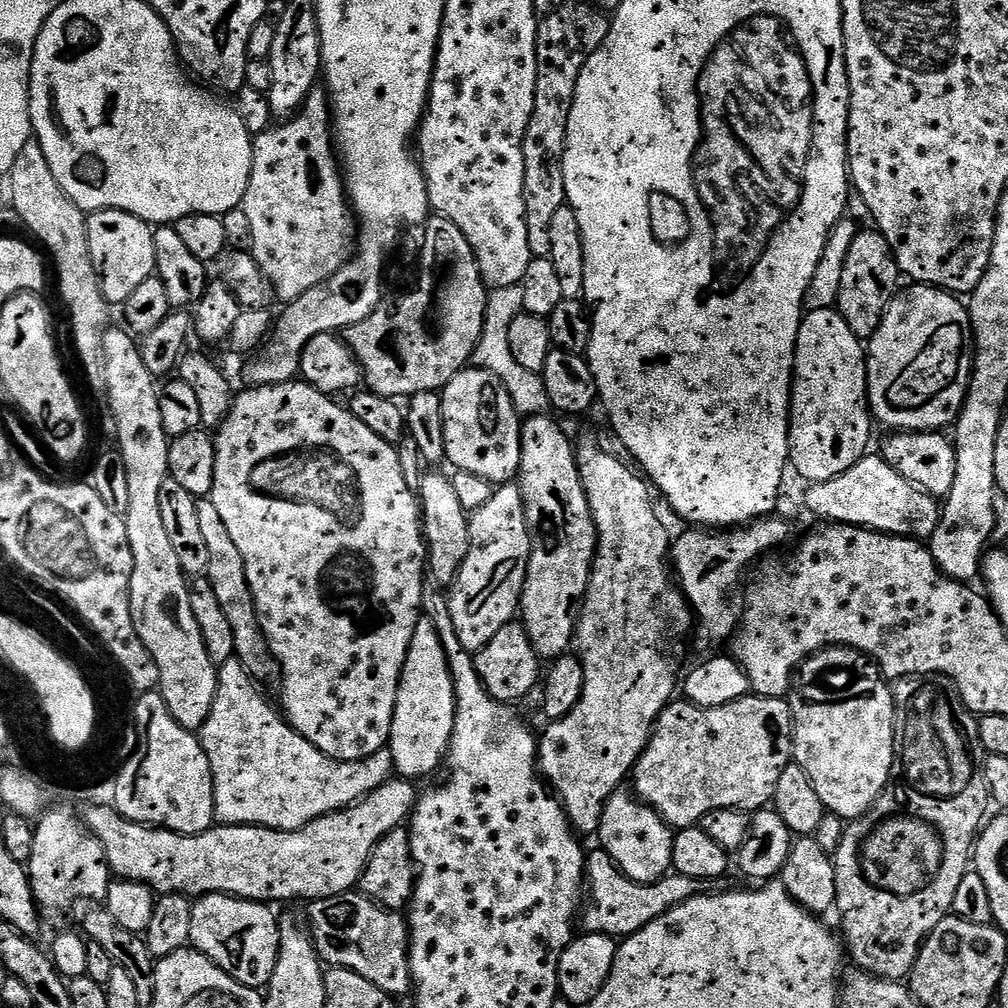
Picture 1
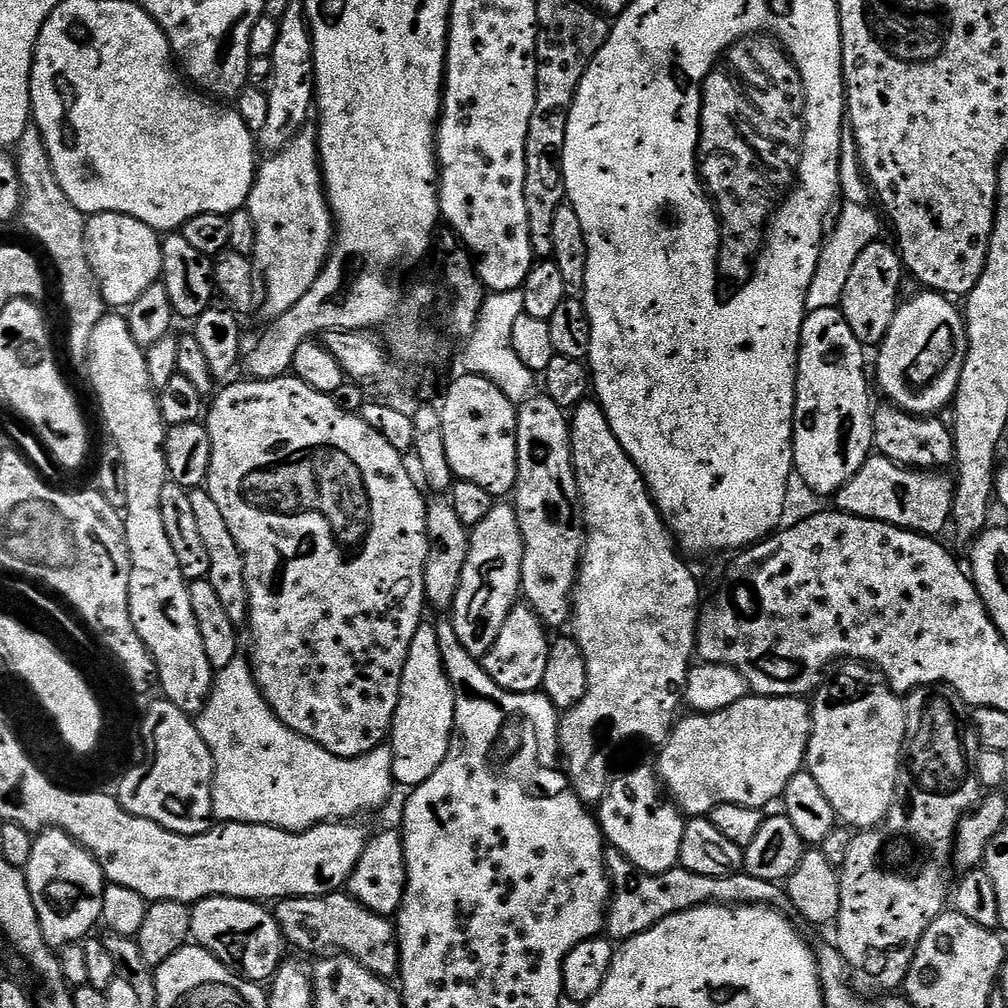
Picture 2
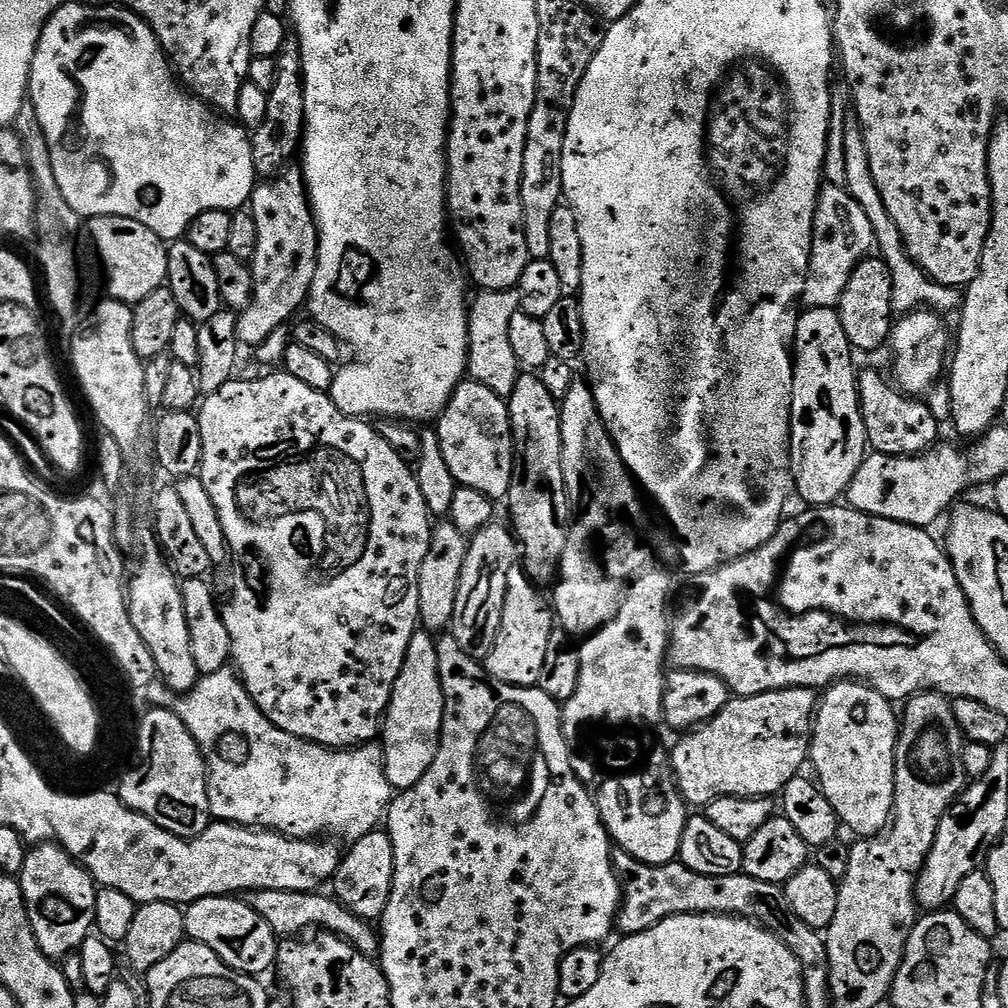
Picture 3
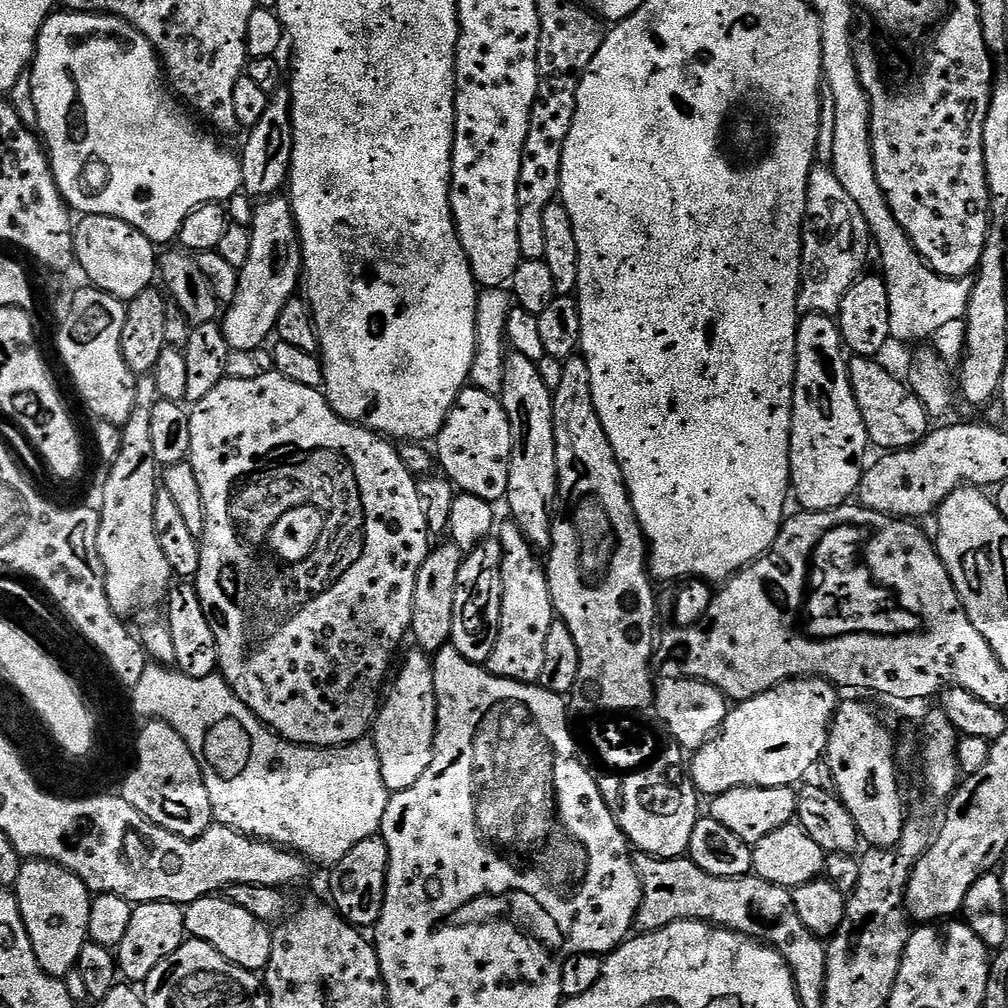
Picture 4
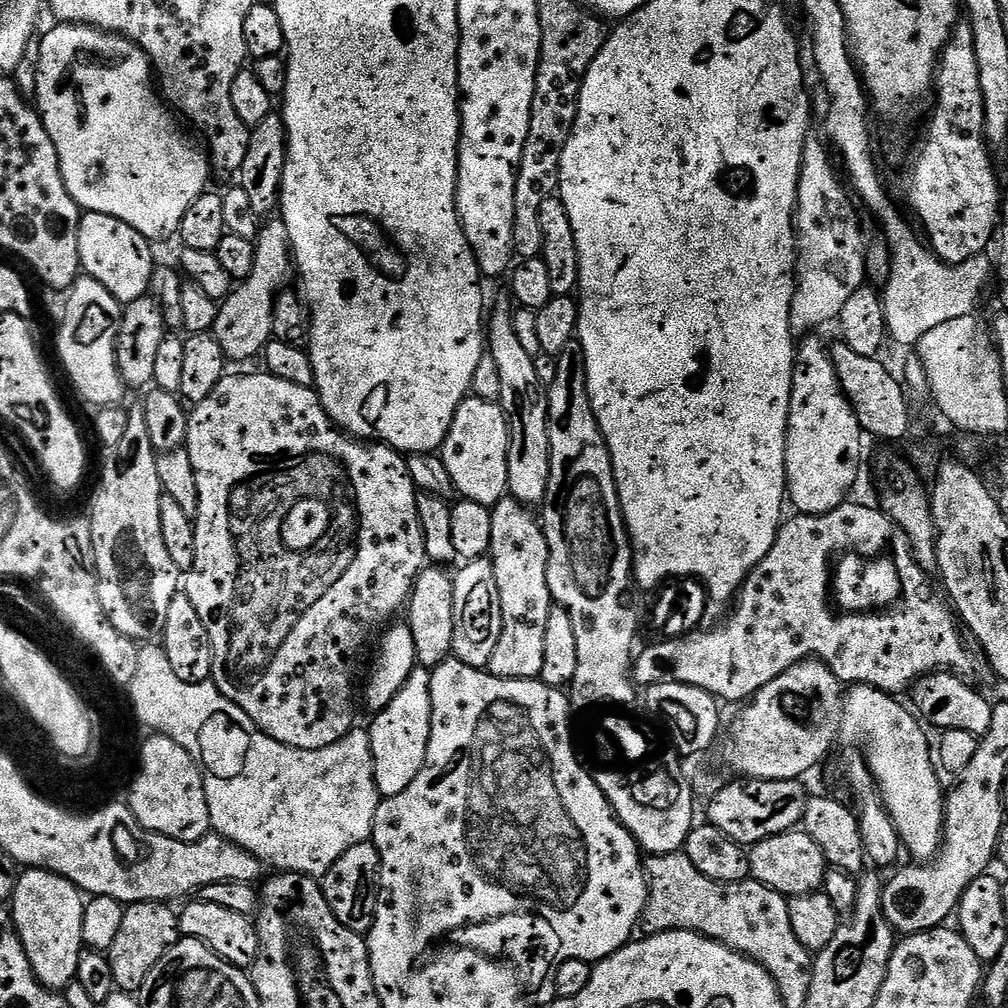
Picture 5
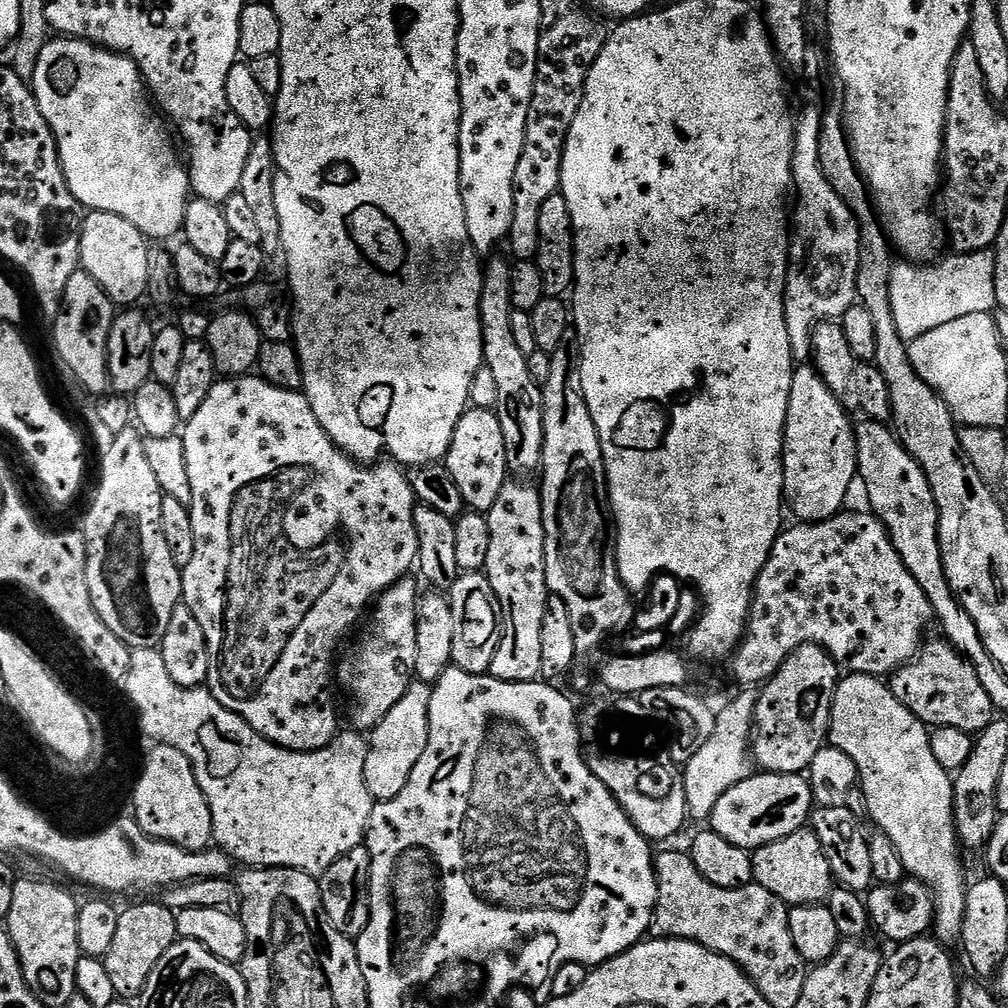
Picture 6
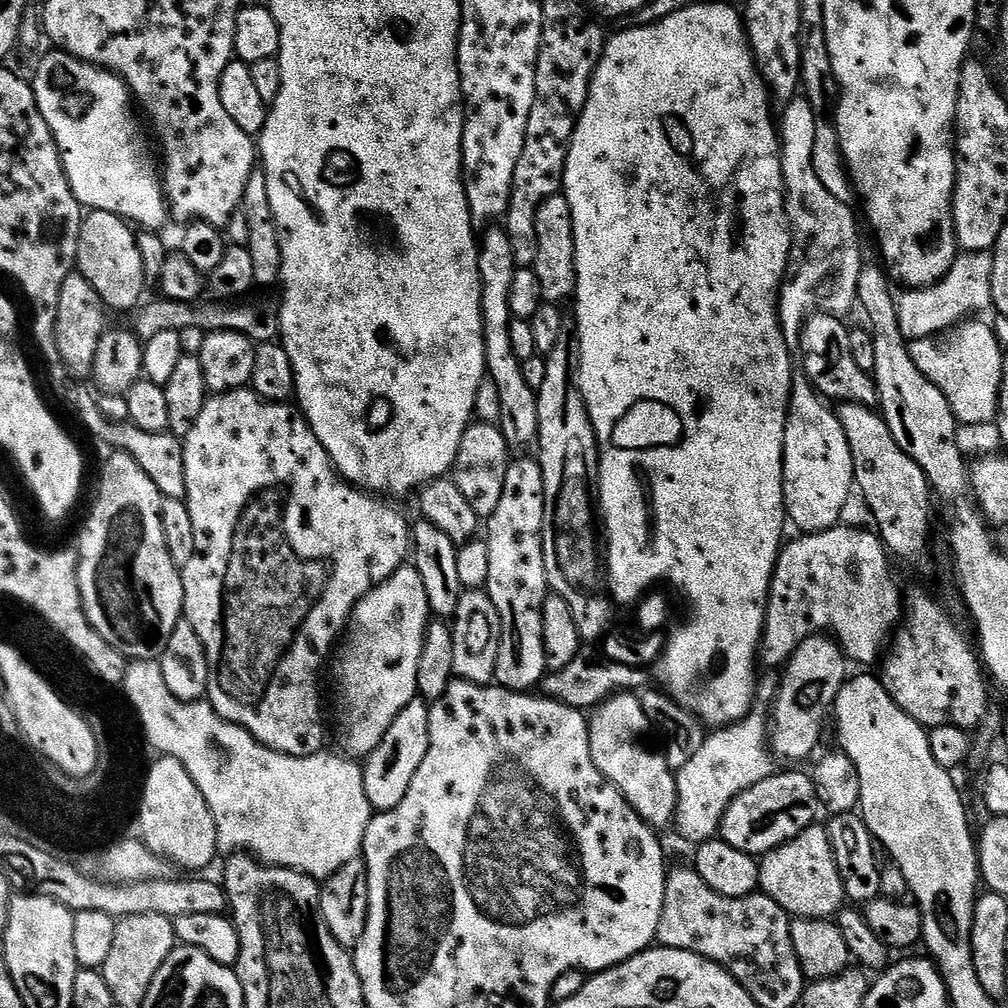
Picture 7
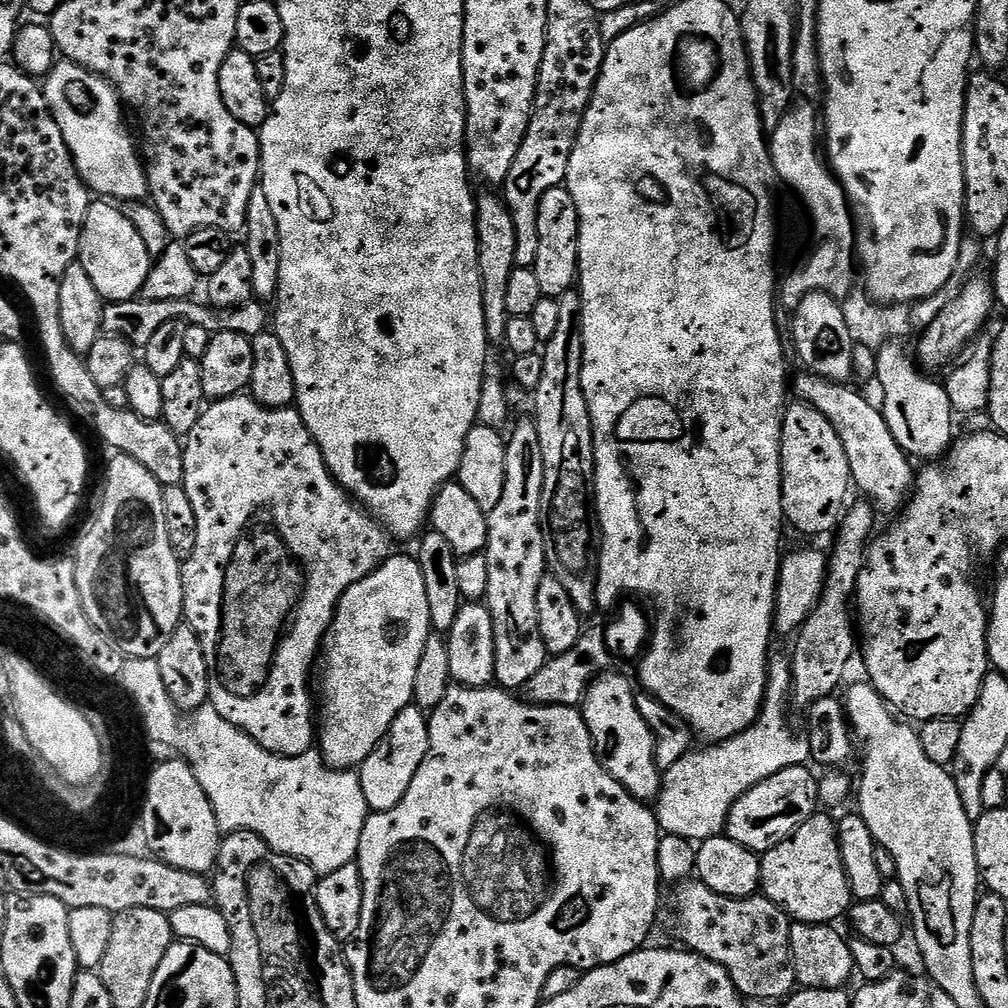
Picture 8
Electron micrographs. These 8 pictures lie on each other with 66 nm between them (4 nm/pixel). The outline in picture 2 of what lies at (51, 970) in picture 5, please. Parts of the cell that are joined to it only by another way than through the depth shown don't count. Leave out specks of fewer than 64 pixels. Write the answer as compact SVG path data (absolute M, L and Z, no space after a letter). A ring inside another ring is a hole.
M46 828L39 833L33 839L24 876L28 879L28 889L34 898L34 906L42 922L42 934L49 948L59 950L65 944L83 941L91 933L88 931L96 923L101 923L106 887L104 868L69 832Z

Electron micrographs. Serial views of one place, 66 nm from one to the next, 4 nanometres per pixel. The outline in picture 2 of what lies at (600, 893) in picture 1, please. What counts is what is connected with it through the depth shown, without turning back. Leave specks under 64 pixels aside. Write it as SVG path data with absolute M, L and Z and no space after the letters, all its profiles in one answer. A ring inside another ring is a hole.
M627 862L621 865L614 872L614 891L606 909L606 932L616 942L642 934L670 914L690 910L700 904L767 904L777 910L783 909L786 904L786 892L779 883L754 878L743 870L732 876L707 876L677 866L650 876L637 872Z

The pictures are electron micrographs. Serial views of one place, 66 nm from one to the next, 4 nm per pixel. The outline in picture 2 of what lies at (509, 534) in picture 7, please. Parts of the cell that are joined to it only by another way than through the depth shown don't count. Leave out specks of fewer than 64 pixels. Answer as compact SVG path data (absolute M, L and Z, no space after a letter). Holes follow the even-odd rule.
M527 606L513 607L506 622L502 622L502 630L498 630L498 638L494 638L494 646L482 658L486 674L502 690L507 692L535 692L543 685L546 674L546 658L550 636L546 625L531 608Z

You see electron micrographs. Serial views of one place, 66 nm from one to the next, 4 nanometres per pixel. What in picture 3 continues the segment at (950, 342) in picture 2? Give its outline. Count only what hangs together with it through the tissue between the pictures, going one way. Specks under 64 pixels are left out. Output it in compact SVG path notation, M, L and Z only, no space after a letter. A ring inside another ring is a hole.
M917 310L907 313L903 318L895 321L890 337L890 349L896 355L896 377L895 383L901 392L913 397L920 398L936 384L936 379L943 377L946 372L946 361L950 356L950 332L944 325L945 317L932 310Z

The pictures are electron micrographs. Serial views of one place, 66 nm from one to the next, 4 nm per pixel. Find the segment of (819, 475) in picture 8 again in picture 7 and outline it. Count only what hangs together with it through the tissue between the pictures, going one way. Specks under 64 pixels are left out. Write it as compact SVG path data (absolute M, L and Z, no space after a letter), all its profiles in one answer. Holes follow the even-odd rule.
M807 378L792 381L792 398L788 401L788 421L784 435L784 511L787 519L800 527L801 533L827 532L841 523L840 515L848 504L848 495L854 492L854 458L846 430L842 430L839 415L830 409L829 401L821 396Z

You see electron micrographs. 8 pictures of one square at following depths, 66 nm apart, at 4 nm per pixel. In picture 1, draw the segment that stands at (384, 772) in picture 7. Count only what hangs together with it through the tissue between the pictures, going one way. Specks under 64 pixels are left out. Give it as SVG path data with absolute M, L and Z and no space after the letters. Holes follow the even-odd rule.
M421 618L414 630L410 650L406 654L406 666L402 670L398 702L394 710L390 751L395 771L413 782L419 776L436 772L449 755L452 735L456 725L456 683L448 665L448 654L435 622Z

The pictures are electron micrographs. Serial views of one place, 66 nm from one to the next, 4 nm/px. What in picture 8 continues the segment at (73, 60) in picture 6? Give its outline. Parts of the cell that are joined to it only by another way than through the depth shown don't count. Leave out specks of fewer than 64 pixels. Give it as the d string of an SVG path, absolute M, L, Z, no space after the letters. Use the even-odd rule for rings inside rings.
M61 59L53 63L48 75L43 77L42 91L48 110L56 119L56 125L62 130L62 138L70 150L72 161L76 163L76 170L80 173L80 178L85 185L95 195L97 192L100 195L97 197L100 198L111 198L116 202L143 201L148 196L146 170L142 165L137 145L136 148L132 145L132 136L124 125L125 113L122 111L122 101L117 96L116 89L101 76L95 76L93 72L88 72L77 64Z

